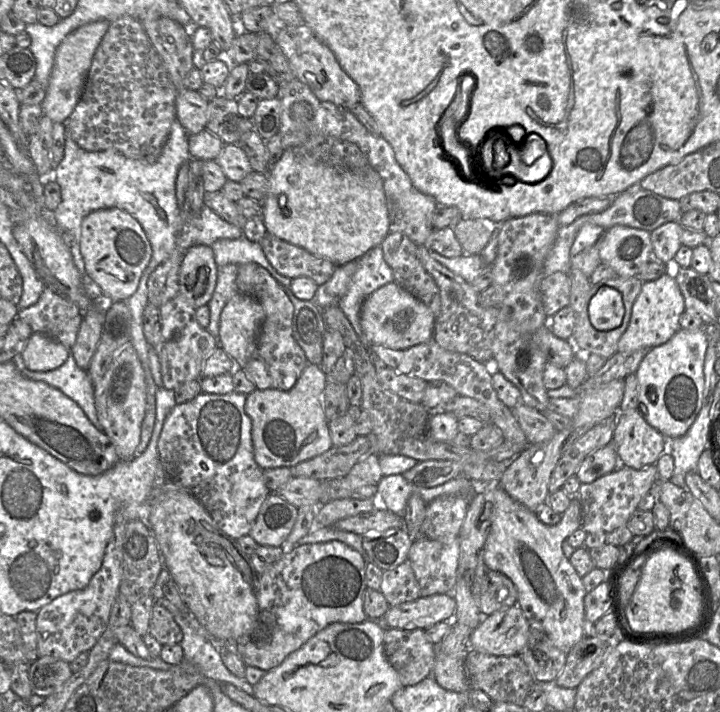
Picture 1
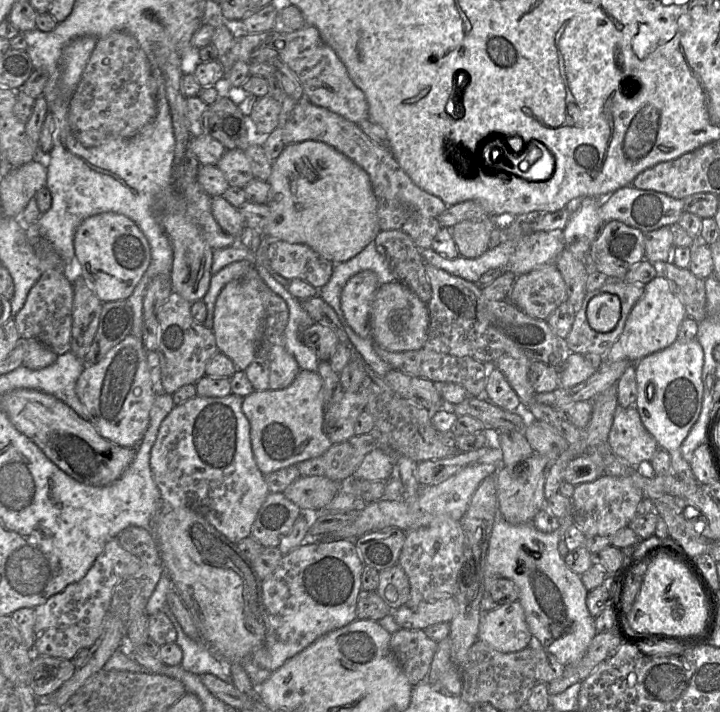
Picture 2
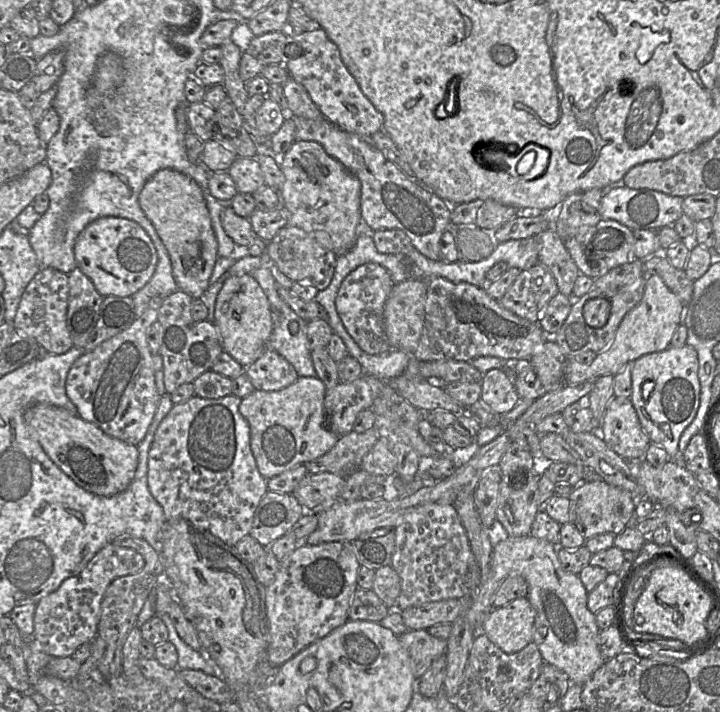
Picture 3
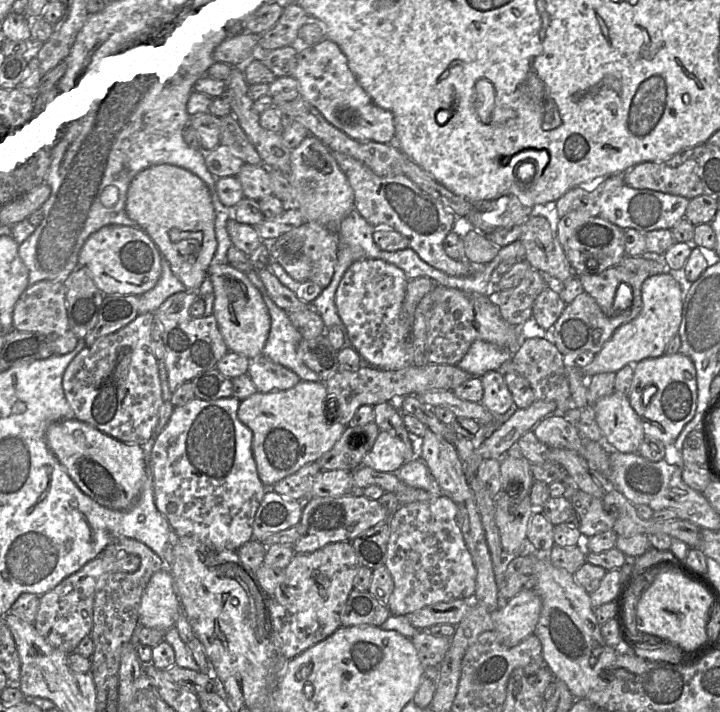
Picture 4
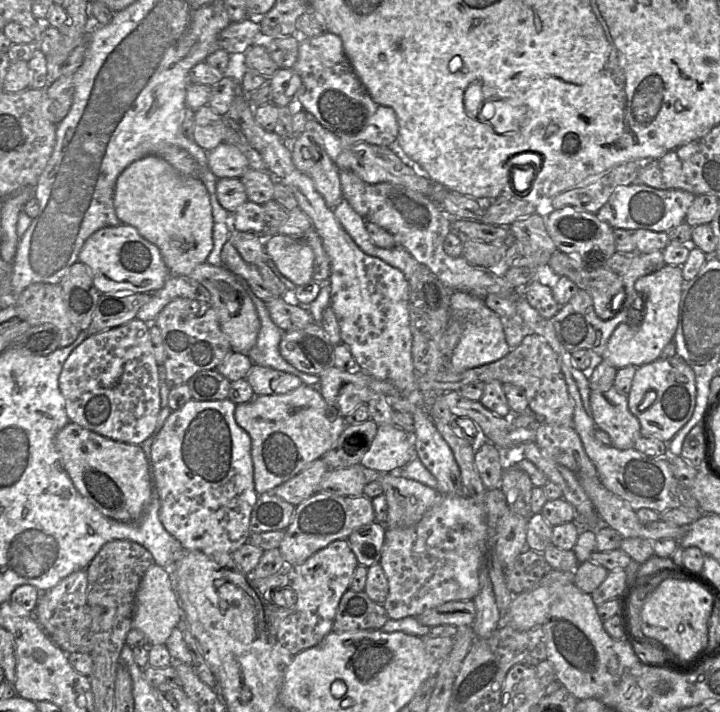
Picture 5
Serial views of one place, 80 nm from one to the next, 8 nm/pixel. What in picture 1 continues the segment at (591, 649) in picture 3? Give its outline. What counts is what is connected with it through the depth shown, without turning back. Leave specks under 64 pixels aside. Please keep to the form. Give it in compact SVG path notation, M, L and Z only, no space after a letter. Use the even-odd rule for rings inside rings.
M484 484L481 486L481 490L485 494L486 502L490 502L492 504L491 524L484 546L484 562L487 569L499 571L513 582L517 589L517 604L521 608L528 624L531 626L541 626L552 643L558 649L567 654L567 652L588 633L588 624L585 620L584 611L584 598L587 592L583 585L582 577L577 574L576 570L562 551L563 541L566 540L574 531L581 528L581 505L577 496L571 497L571 502L568 508L561 514L561 520L556 525L546 525L539 520L535 512L529 510L523 504L511 498L498 484Z

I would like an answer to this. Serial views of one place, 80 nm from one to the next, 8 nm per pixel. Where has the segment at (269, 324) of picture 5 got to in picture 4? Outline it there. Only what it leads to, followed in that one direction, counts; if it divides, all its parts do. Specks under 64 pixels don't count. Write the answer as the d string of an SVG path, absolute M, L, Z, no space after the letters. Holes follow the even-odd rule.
M256 271L247 272L246 275L260 291L271 320L269 336L262 356L295 372L301 380L320 381L319 376L310 370L297 355L297 349L303 337L291 323L287 312L271 300Z

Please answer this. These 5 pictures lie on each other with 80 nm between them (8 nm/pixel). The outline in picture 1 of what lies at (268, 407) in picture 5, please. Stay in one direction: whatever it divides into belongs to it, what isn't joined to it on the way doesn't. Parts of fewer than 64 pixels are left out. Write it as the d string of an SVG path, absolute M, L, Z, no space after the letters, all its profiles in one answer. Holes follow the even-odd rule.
M308 364L290 390L255 389L247 395L244 409L251 419L254 460L262 470L295 466L333 446L324 414L326 383L327 375L321 367Z

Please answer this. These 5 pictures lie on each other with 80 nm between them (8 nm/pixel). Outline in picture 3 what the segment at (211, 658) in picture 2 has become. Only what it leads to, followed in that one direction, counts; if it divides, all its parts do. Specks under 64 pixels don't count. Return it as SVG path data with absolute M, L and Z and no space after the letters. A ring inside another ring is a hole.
M168 612L161 615L160 617L168 630L168 641L171 642L177 650L178 670L198 670L203 671L209 675L214 675L219 679L223 679L222 671L214 661L208 661L203 651L193 650L179 637Z

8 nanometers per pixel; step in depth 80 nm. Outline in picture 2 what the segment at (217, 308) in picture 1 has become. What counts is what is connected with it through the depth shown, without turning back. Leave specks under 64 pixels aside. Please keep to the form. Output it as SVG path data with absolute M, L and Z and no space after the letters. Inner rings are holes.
M246 260L237 261L225 266L218 273L212 275L208 291L203 297L203 301L207 307L207 316L203 323L206 328L213 331L215 303L223 287L227 283L242 277L251 267L253 267L252 264Z

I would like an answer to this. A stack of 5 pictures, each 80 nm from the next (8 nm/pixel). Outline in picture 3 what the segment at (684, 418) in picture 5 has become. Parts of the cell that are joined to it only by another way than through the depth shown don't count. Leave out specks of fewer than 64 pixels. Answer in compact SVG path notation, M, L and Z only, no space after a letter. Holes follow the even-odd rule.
M687 344L646 354L632 364L630 400L639 422L651 443L664 448L669 460L678 465L683 465L683 453L678 448L679 439L694 420L700 404L698 367L697 352Z

